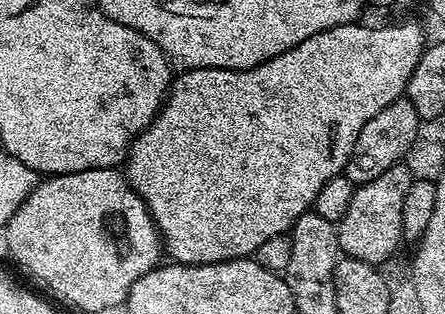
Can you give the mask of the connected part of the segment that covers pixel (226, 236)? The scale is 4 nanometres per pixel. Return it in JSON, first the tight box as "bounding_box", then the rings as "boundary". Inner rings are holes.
{"bounding_box":[127,21,427,263],"boundary":[[[365,21],[339,25],[335,29],[327,29],[323,33],[315,33],[315,37],[307,37],[307,41],[299,41],[295,49],[287,53],[279,53],[279,57],[271,57],[271,61],[261,63],[246,71],[231,69],[215,69],[214,67],[194,67],[180,72],[181,76],[172,80],[169,94],[161,110],[148,123],[145,130],[134,139],[129,146],[127,156],[127,178],[138,195],[145,200],[147,209],[157,222],[157,230],[161,232],[164,250],[168,258],[175,263],[222,263],[232,259],[244,259],[256,256],[259,245],[271,237],[279,237],[292,232],[295,221],[312,208],[315,197],[319,197],[319,189],[331,181],[331,177],[342,174],[351,157],[351,149],[355,149],[355,140],[359,133],[379,109],[387,109],[391,101],[402,98],[407,81],[411,81],[411,73],[415,73],[415,65],[427,46],[425,31],[417,23],[385,23],[382,27],[368,27]]]}

